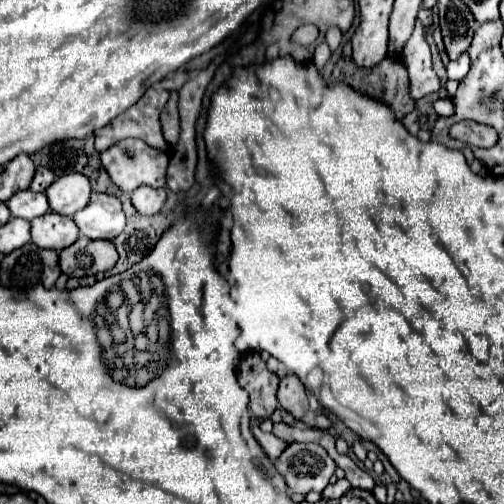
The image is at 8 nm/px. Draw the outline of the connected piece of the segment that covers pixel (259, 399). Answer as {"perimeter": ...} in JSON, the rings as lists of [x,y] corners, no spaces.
{"perimeter":[[[252,353],[252,357],[256,359],[254,365],[238,365],[238,383],[250,395],[250,411],[260,419],[268,419],[278,405],[276,387],[280,379],[276,373],[268,371],[258,353]]]}

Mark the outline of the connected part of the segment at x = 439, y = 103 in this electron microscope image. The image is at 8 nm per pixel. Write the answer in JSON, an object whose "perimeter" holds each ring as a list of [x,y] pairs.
{"perimeter":[[[436,99],[436,101],[432,103],[432,107],[434,107],[436,115],[442,115],[442,117],[448,117],[448,115],[454,113],[454,105],[452,105],[450,99]]]}

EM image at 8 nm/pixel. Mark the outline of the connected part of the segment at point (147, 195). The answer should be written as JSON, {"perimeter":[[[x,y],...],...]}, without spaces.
{"perimeter":[[[142,185],[142,187],[134,189],[134,193],[132,193],[132,205],[142,215],[158,213],[162,209],[164,201],[166,201],[166,191],[164,189],[154,189],[154,187]]]}

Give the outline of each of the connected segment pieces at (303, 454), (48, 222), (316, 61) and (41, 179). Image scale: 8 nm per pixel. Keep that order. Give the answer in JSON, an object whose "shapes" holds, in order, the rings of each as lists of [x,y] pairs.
{"shapes":[[[[290,443],[282,455],[274,461],[274,467],[286,479],[286,485],[294,493],[322,491],[334,474],[334,461],[314,443]]],[[[46,213],[32,221],[32,243],[42,249],[62,251],[78,239],[78,227],[70,217],[58,213]]],[[[324,41],[320,45],[318,45],[318,47],[316,47],[312,58],[312,63],[320,71],[328,62],[330,56],[331,56],[330,48],[326,41]]],[[[38,167],[30,189],[36,191],[36,193],[44,193],[44,191],[48,189],[48,185],[50,185],[54,179],[56,179],[56,177],[54,177],[54,173],[52,173],[48,167]]]]}

